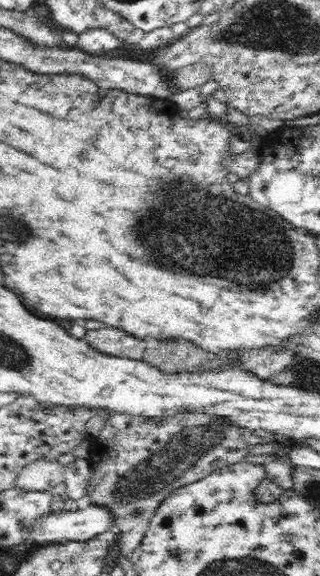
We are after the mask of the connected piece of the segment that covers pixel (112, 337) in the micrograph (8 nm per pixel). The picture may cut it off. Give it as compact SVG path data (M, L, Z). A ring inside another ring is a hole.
M117 328L88 330L84 339L99 352L116 357L141 359L146 349L144 339L129 336L129 334L125 334L123 330L117 330Z

